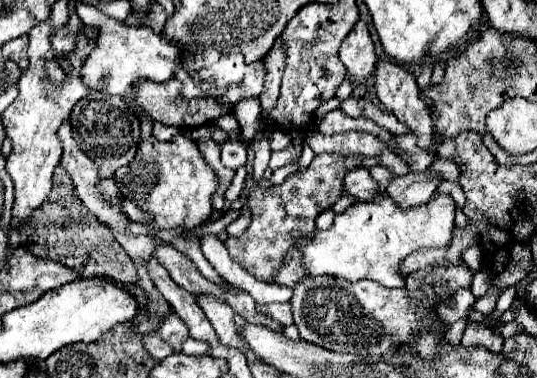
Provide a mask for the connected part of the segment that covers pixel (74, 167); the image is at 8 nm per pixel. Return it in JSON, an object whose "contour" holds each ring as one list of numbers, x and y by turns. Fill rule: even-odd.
{"contour":[[69,119,59,127,57,137,61,141,63,147,63,155,61,155,61,165,65,167,65,171,71,175,73,185,77,189,77,195,81,197,81,201,85,203,85,207,99,217,99,221,107,223,111,229,119,229,119,231,129,231,127,221,123,215,115,213,113,207,99,195,97,191,97,165,85,155,81,153,81,149,77,147,77,143,73,141,71,135,71,123]]}

